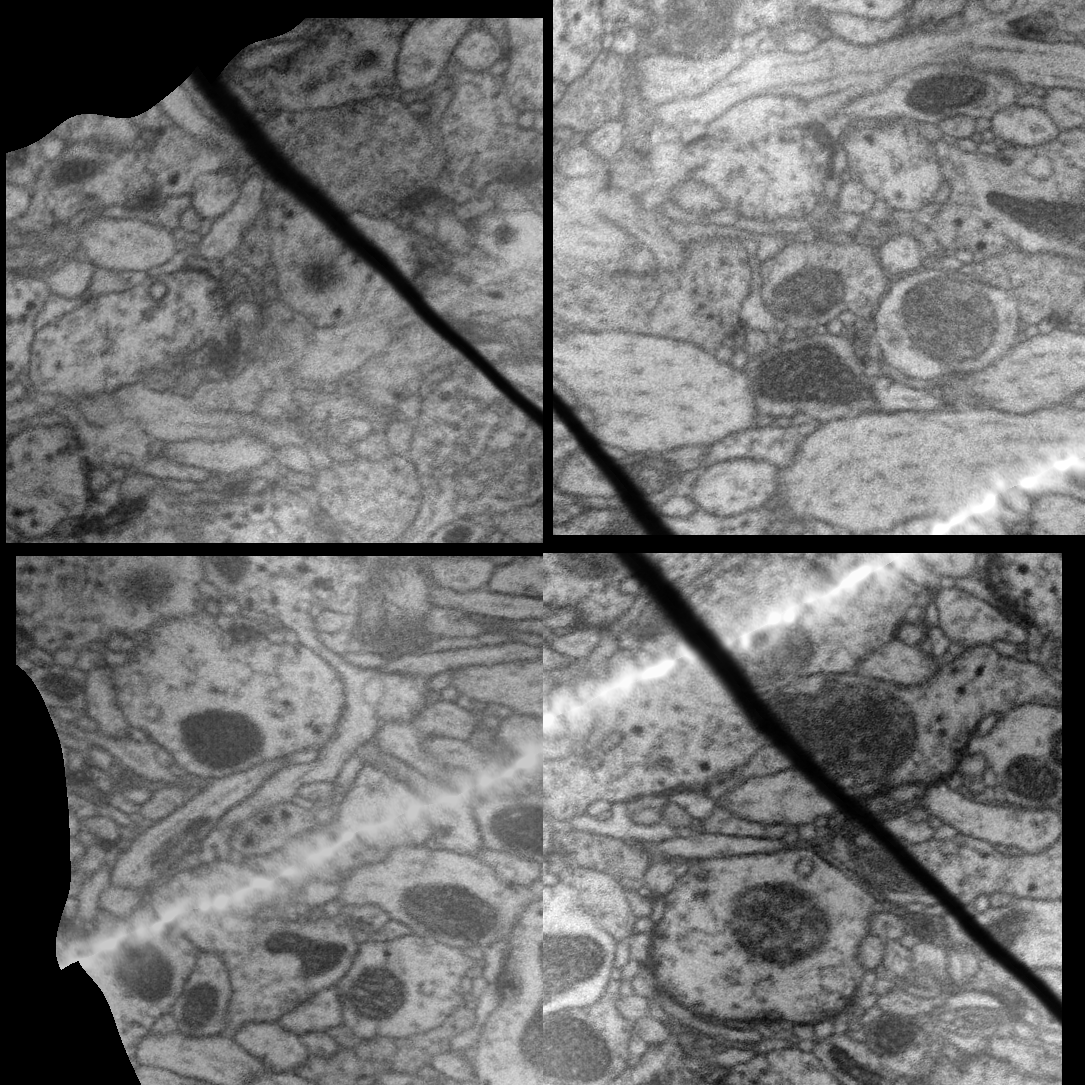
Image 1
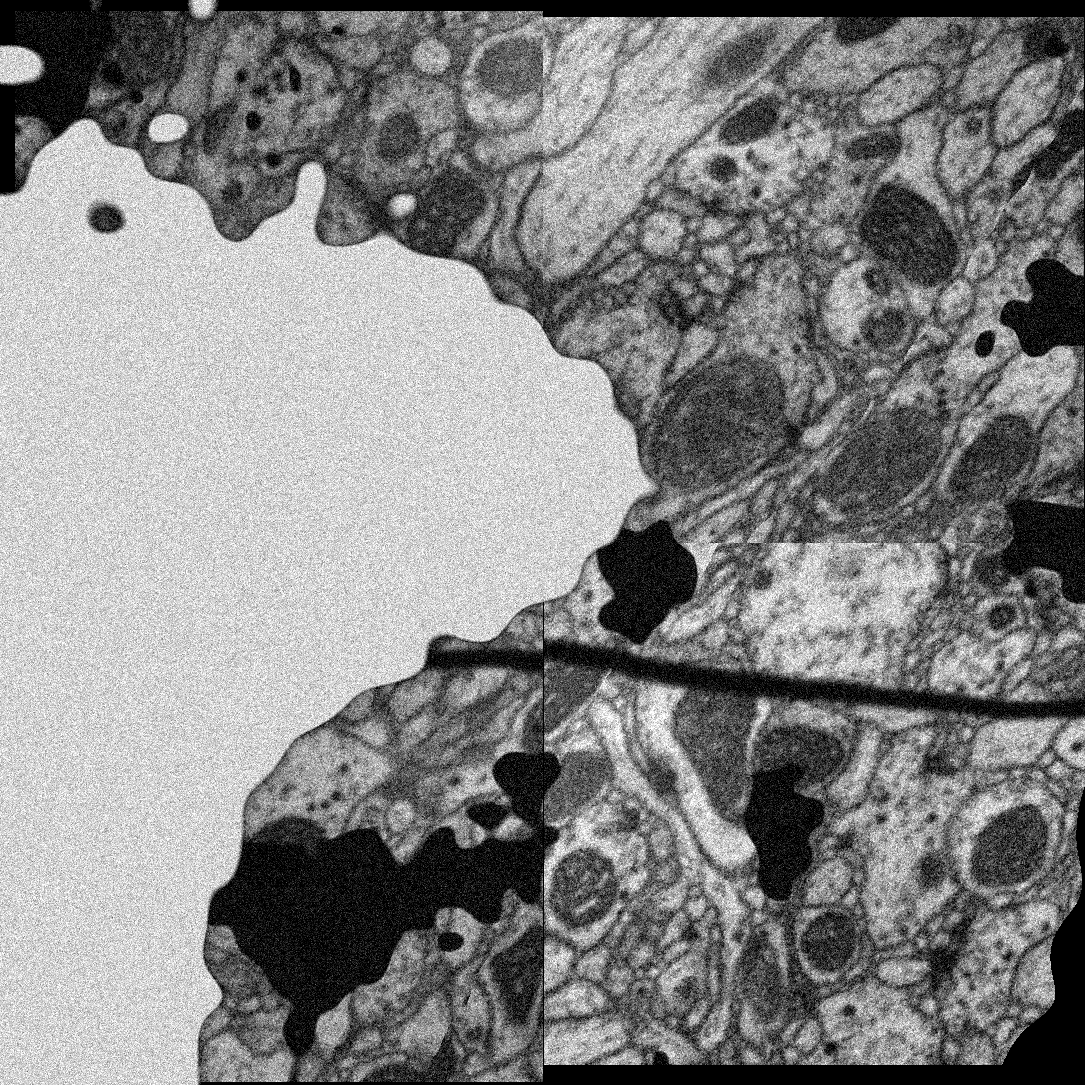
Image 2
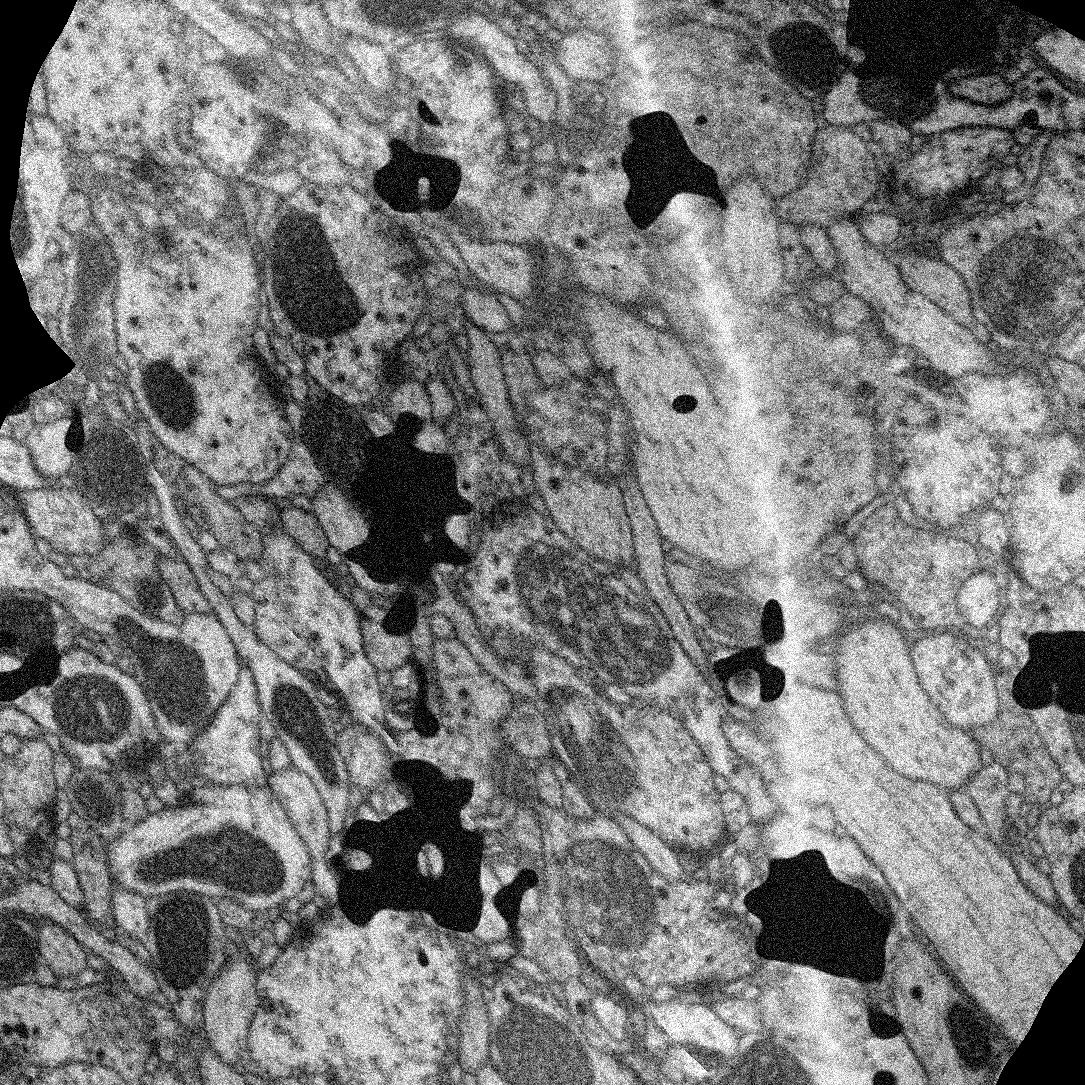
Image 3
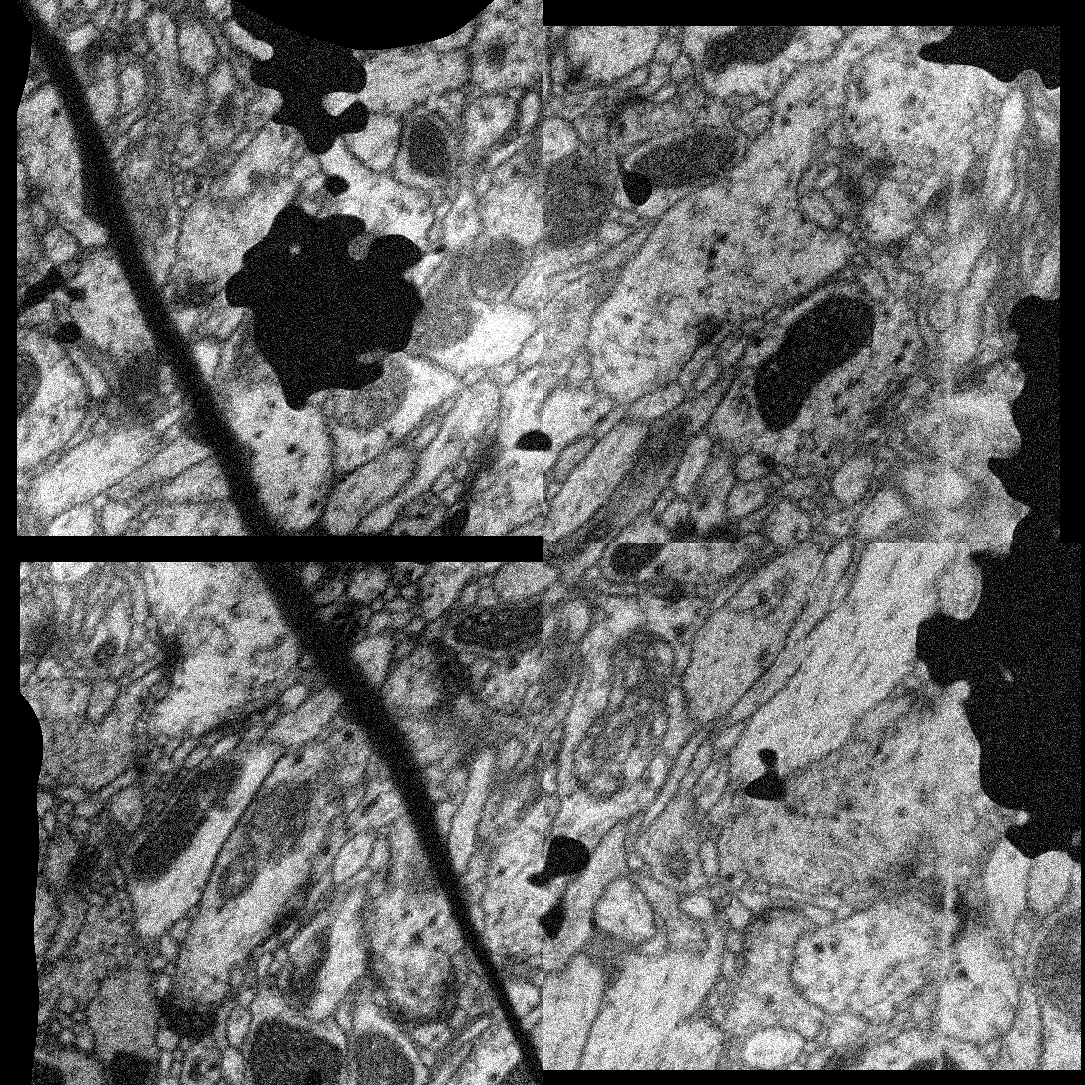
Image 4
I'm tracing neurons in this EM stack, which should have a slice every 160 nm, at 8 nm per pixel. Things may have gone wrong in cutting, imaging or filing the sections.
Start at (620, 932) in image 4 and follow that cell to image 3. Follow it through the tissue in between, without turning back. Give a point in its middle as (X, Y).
(752, 679)

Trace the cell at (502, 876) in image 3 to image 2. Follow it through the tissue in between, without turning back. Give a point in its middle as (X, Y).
(695, 542)

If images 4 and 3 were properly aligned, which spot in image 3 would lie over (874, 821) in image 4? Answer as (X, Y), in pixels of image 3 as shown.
(813, 422)

